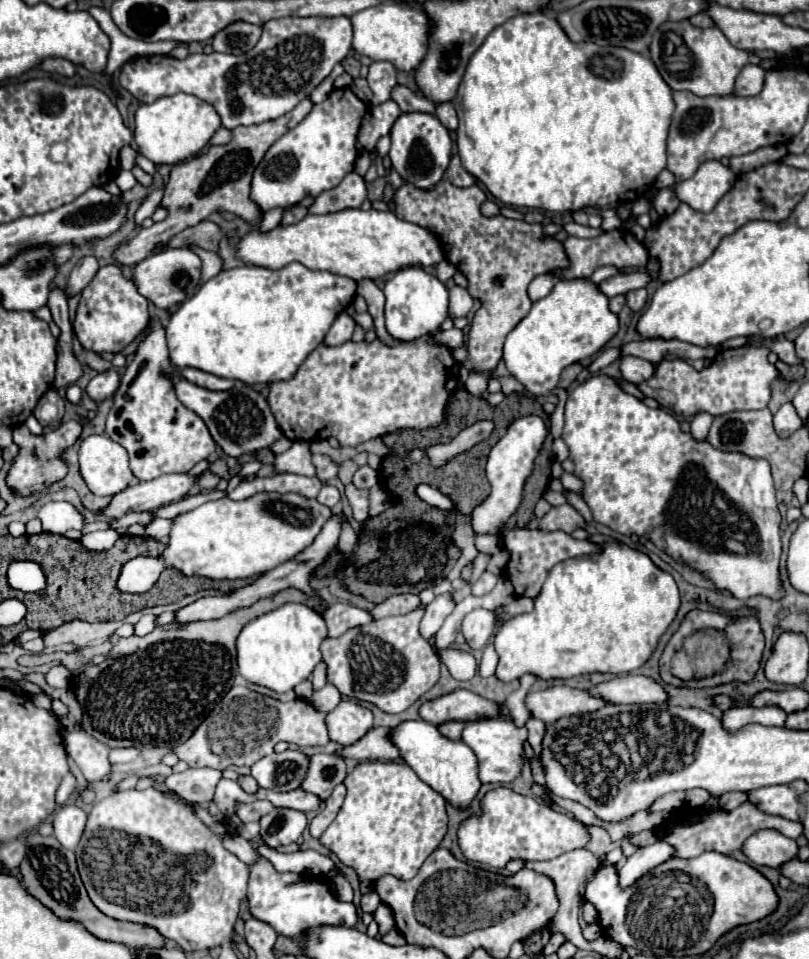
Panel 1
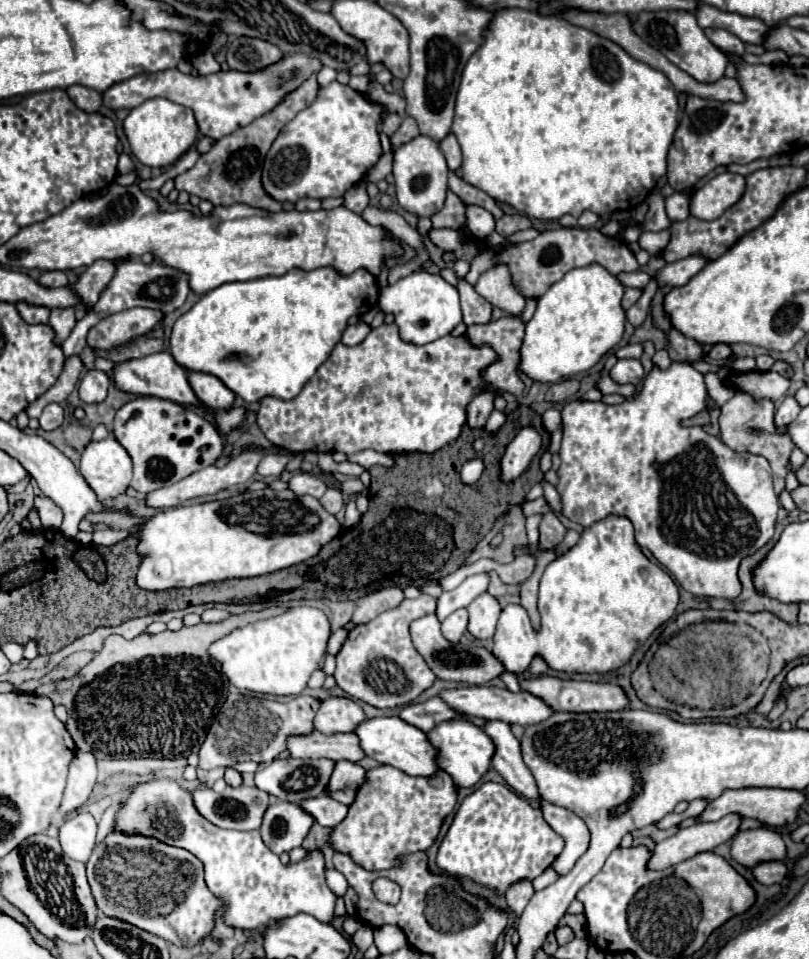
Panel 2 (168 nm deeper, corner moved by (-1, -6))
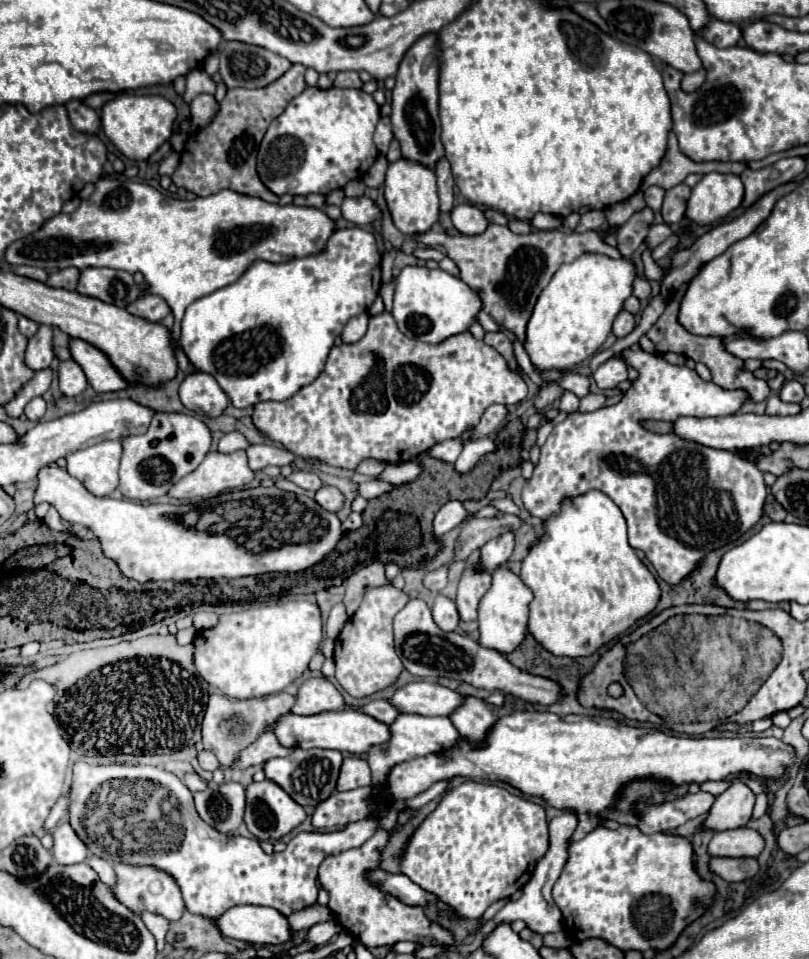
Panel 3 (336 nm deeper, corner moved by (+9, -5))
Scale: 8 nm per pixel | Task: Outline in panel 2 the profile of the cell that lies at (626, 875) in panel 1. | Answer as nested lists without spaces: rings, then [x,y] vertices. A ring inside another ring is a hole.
[[[731,813],[713,823],[697,823],[681,829],[677,835],[657,843],[649,861],[651,869],[667,869],[667,865],[685,861],[695,853],[713,851],[717,845],[731,841],[731,837],[739,831],[741,819],[741,815]]]

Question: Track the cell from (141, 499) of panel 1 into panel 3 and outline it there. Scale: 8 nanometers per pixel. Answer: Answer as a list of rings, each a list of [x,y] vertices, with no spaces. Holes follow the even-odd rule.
[[[237,450],[233,454],[209,452],[197,470],[193,470],[189,476],[183,476],[169,490],[169,496],[197,502],[219,496],[227,490],[241,488],[249,484],[253,476],[255,474],[247,466],[247,454],[243,450]]]

